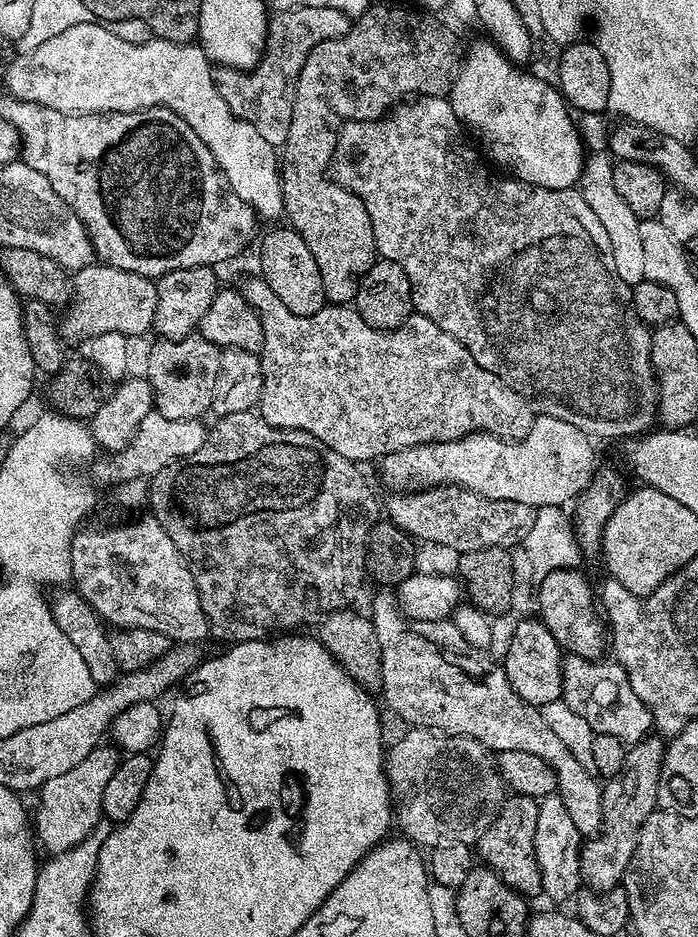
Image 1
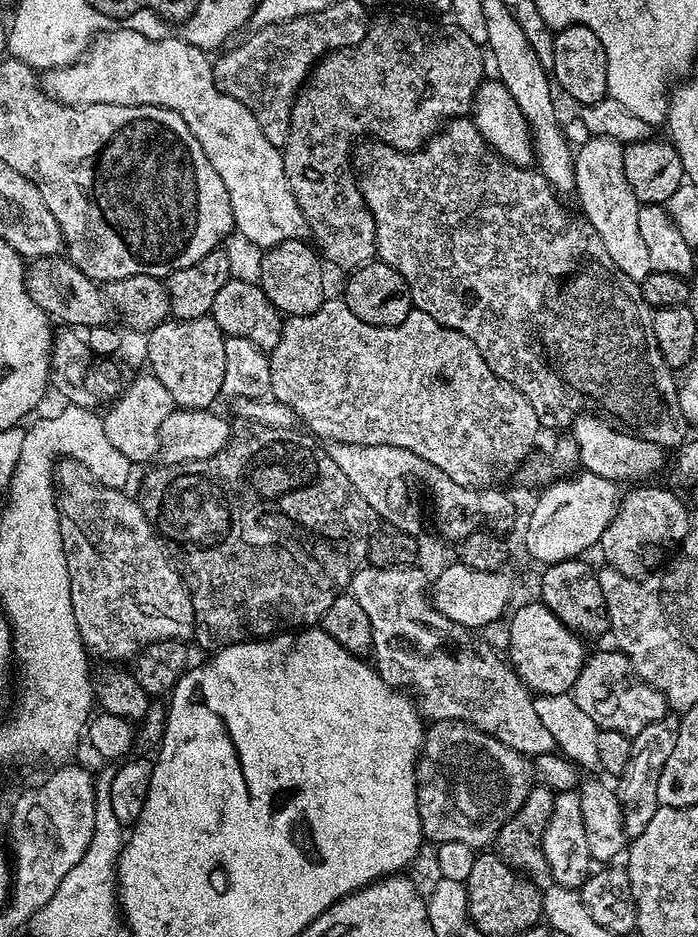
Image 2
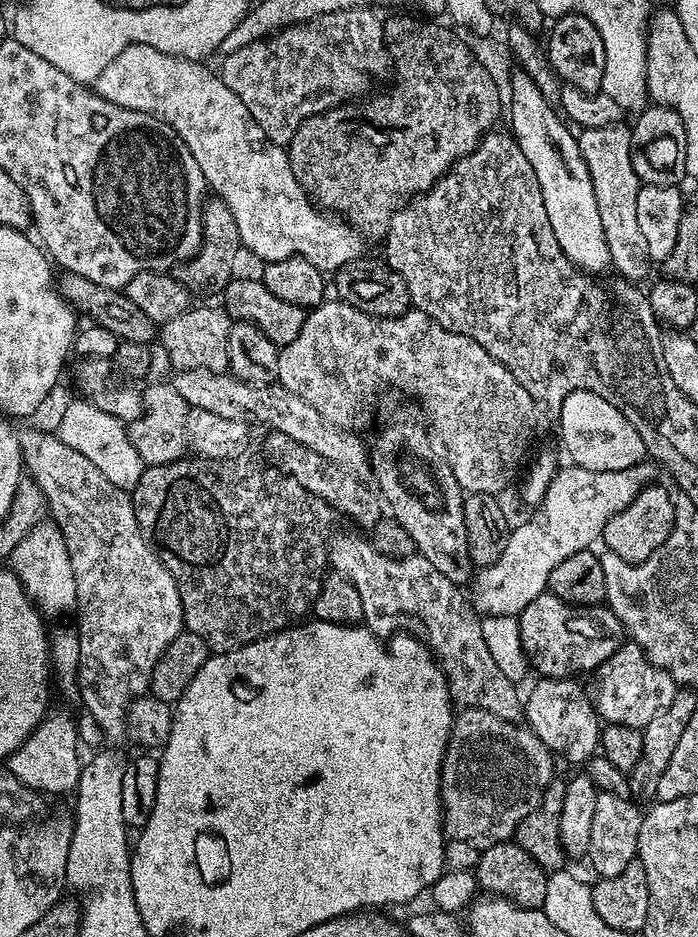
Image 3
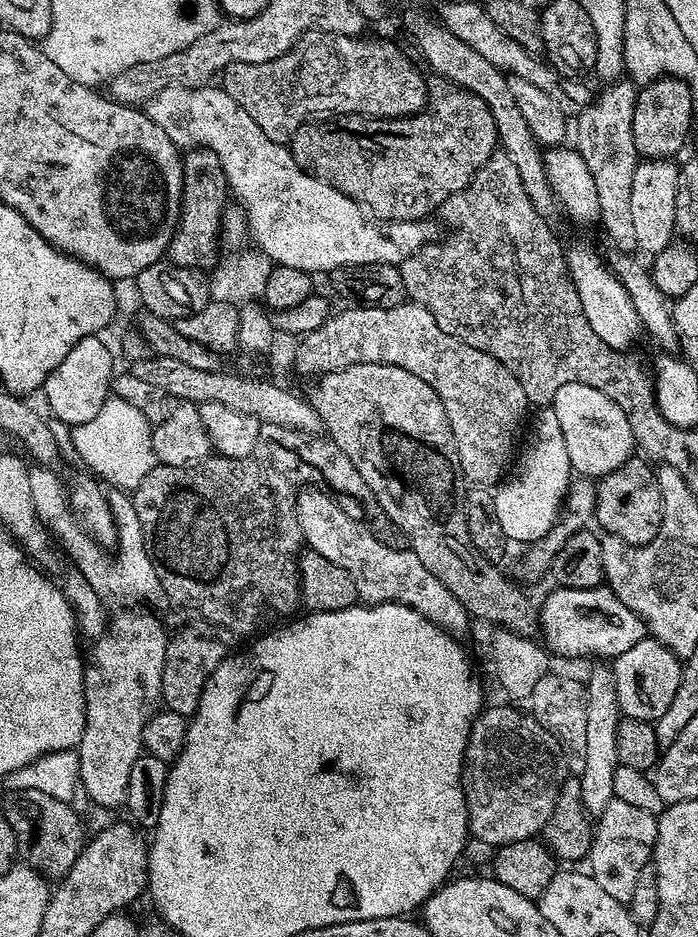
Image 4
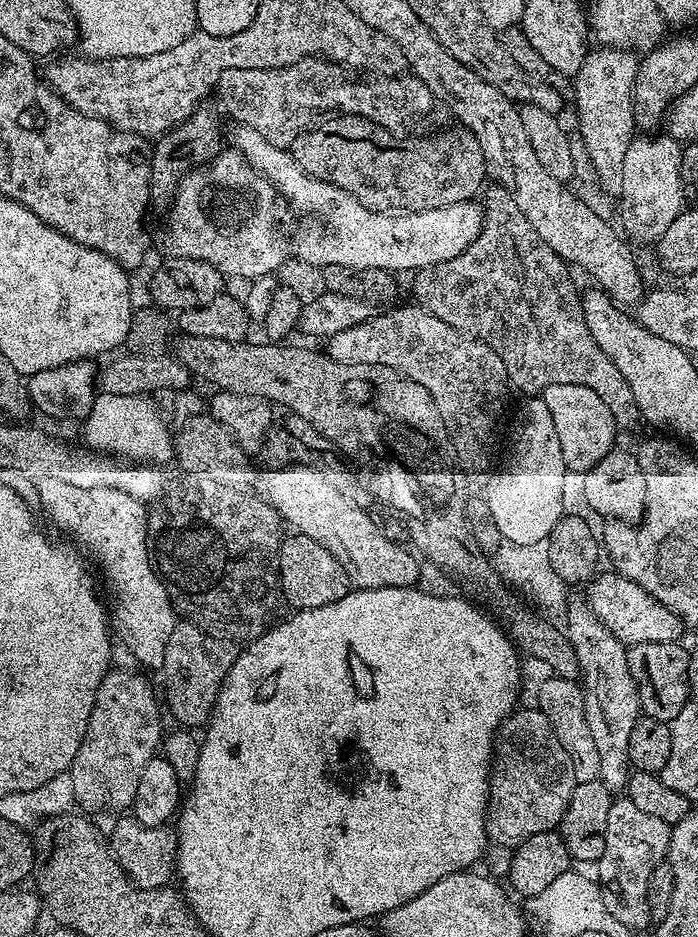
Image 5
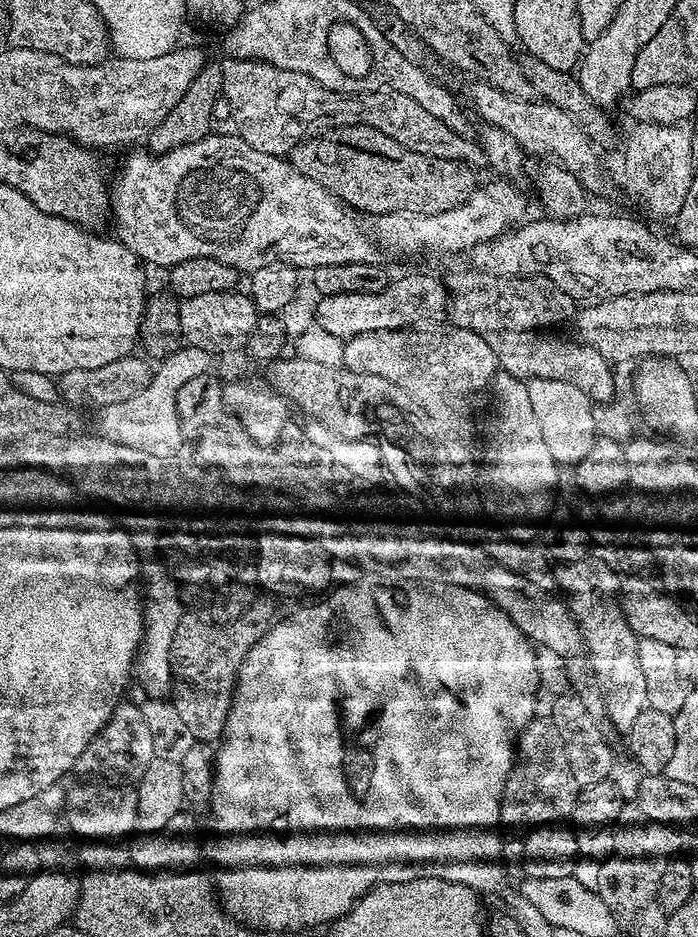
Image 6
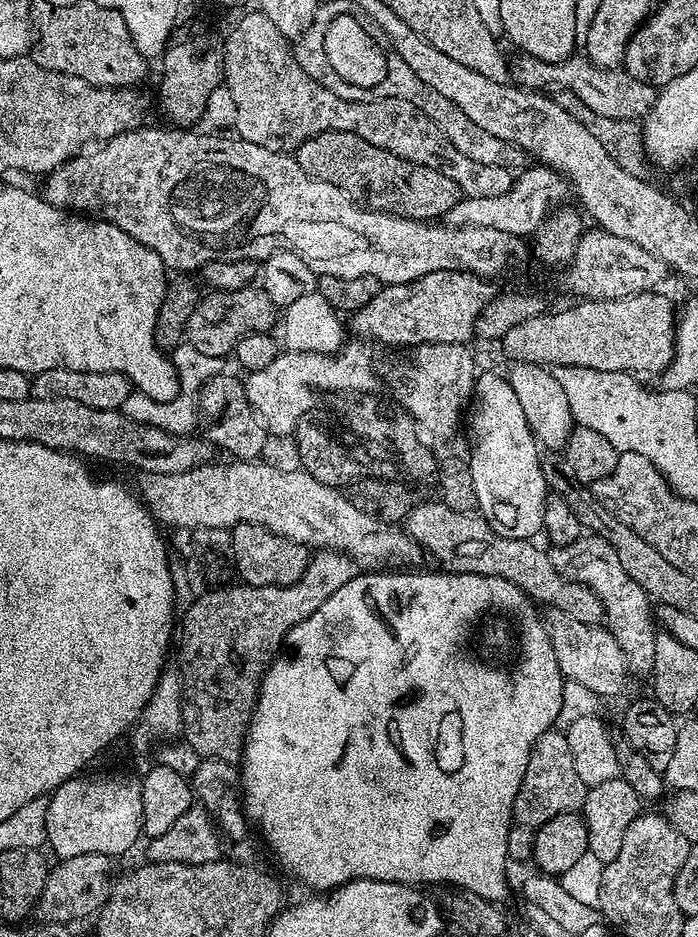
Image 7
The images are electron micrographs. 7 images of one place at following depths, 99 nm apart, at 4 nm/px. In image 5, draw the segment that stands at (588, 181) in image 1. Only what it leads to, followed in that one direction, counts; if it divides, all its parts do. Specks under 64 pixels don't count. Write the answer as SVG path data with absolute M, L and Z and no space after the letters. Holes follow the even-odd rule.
M600 46L589 51L582 62L580 71L574 77L574 97L576 96L576 112L580 115L580 140L584 143L584 152L600 179L600 184L612 194L619 193L622 186L622 164L626 159L626 150L630 150L630 142L637 135L636 115L632 109L632 87L636 81L637 57L631 51L611 46Z

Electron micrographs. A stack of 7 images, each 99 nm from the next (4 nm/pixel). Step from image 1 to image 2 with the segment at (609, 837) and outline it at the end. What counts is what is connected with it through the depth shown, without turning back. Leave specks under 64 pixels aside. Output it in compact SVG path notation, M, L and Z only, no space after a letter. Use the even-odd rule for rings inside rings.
M669 714L658 722L650 722L646 730L632 737L630 762L626 770L615 781L614 787L618 794L618 802L624 811L624 829L629 838L634 838L646 830L650 818L661 808L658 802L658 778L662 778L662 770L670 758L674 746L678 743L678 730L680 729L680 716Z

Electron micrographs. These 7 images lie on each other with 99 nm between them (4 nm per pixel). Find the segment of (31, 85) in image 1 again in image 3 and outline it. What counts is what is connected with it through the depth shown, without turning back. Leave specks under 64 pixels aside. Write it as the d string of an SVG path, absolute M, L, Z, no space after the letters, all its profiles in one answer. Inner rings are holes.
M131 44L98 74L94 82L96 95L114 102L118 106L126 106L130 110L138 110L166 122L190 146L190 154L194 154L194 162L204 175L205 185L212 188L215 195L226 206L230 206L230 214L234 214L234 222L238 222L238 234L241 245L248 248L260 259L285 260L291 256L304 256L319 272L335 274L339 268L346 266L351 260L359 260L365 255L366 241L347 220L337 218L327 211L321 210L304 192L304 188L294 178L294 170L288 161L288 153L281 145L270 142L254 122L250 110L226 86L215 71L208 69L207 63L198 60L187 60L181 56L162 54L162 50L154 50L145 44Z

